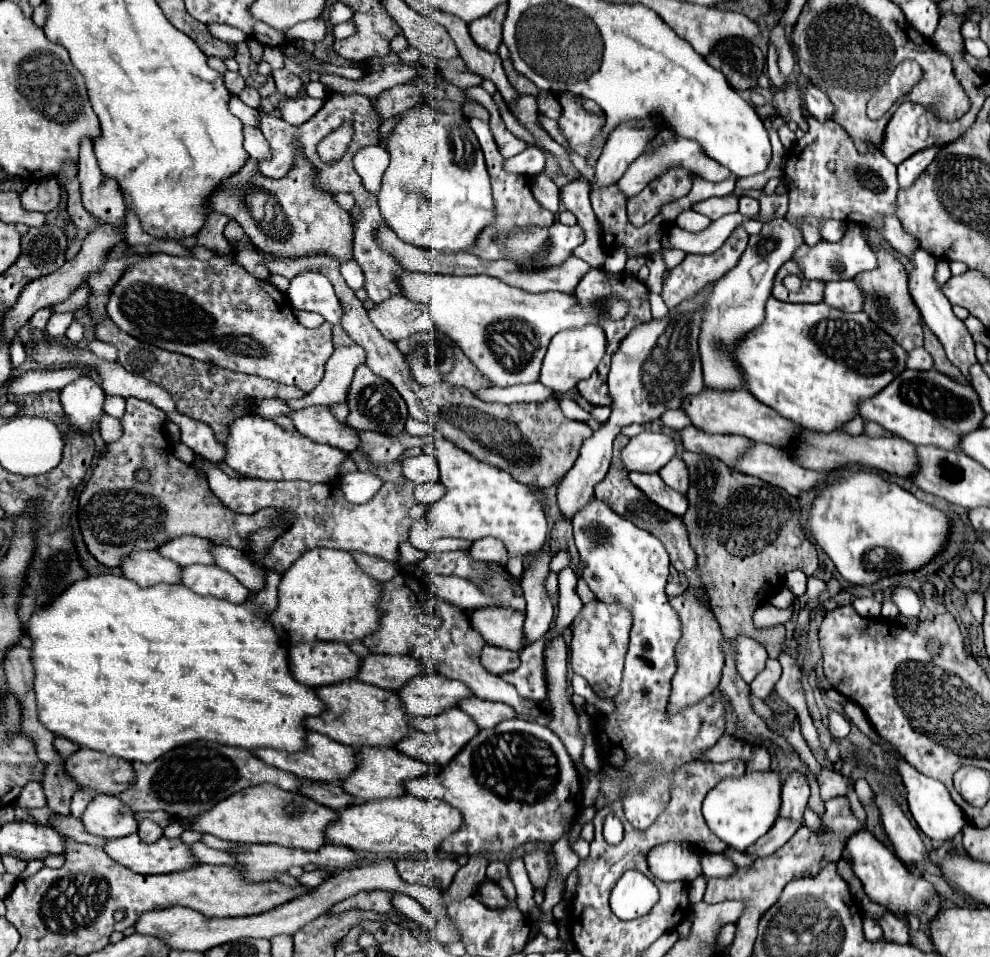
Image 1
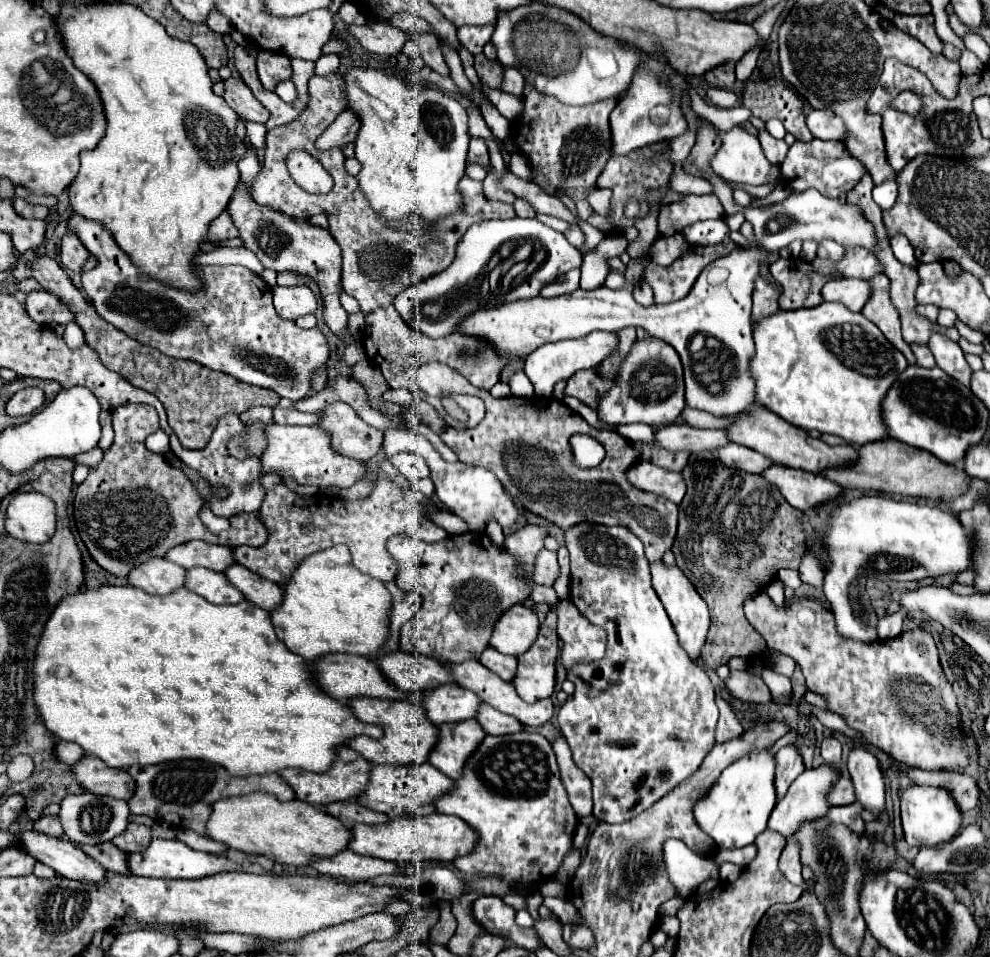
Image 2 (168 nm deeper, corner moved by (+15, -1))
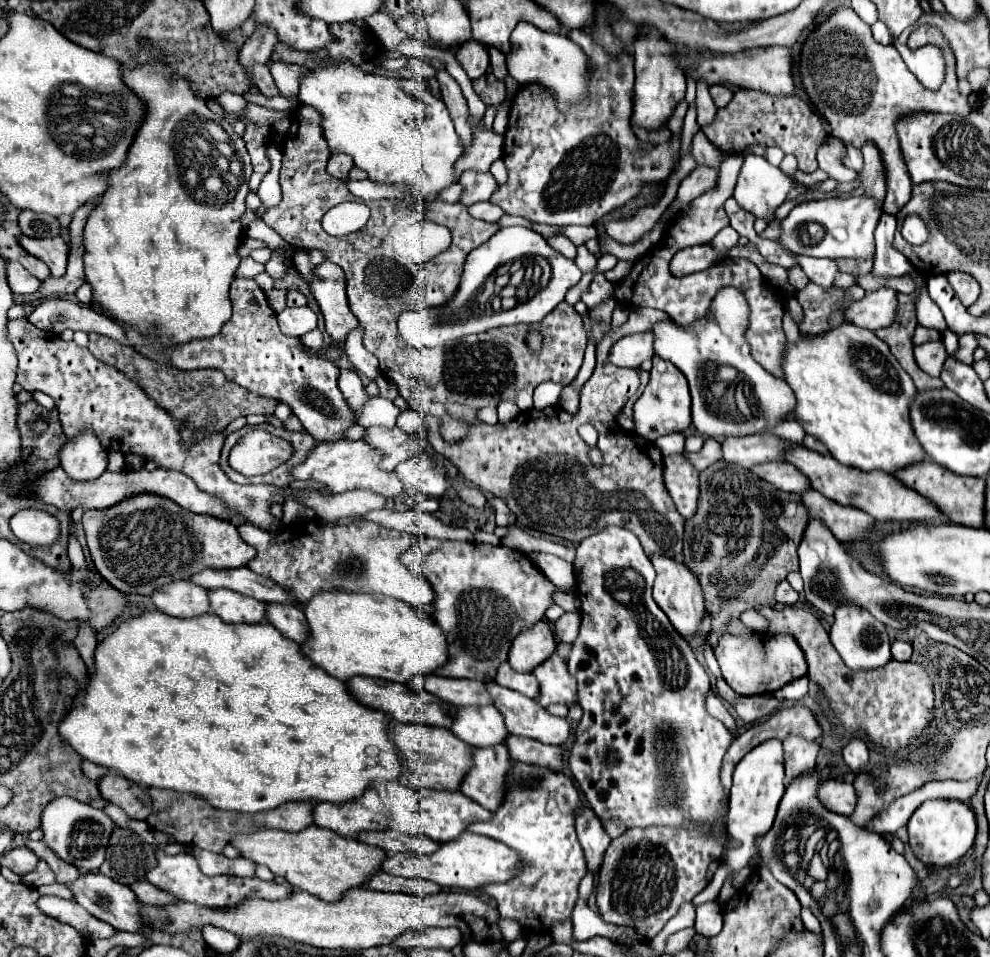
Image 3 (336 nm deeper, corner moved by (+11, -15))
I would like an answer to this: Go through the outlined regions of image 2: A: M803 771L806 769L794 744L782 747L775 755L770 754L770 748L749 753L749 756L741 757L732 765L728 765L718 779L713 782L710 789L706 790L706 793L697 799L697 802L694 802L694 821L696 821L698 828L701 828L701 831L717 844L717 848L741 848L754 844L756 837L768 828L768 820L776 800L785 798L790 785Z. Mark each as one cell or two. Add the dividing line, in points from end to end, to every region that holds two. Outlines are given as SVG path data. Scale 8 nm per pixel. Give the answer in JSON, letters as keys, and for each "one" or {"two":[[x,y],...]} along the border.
{"A":{"two":[[774,755],[773,784],[776,799]]}}

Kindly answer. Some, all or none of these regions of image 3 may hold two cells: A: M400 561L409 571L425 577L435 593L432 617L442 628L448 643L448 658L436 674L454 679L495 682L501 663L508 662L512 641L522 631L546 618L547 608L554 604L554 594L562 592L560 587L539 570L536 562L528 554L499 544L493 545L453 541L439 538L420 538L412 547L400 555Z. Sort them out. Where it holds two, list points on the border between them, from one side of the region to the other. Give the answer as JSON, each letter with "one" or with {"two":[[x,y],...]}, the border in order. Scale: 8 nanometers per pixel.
{"A":"one"}

